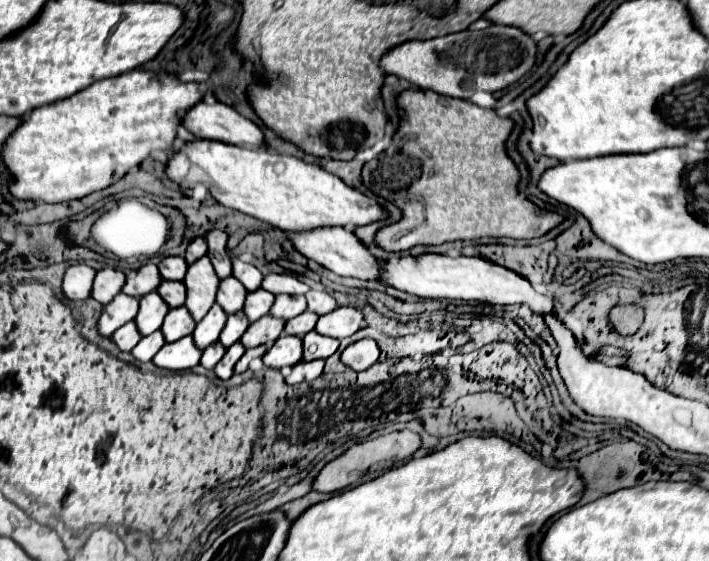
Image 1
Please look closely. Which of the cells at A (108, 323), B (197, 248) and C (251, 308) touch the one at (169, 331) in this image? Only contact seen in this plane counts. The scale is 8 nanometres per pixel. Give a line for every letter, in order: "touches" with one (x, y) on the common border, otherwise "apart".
A: apart
B: apart
C: apart

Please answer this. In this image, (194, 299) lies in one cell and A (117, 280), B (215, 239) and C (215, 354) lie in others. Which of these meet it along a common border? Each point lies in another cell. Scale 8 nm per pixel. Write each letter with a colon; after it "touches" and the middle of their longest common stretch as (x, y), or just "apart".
A: apart
B: touches (213, 268)
C: apart

